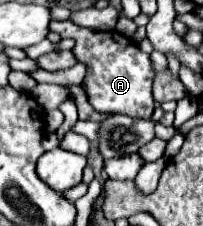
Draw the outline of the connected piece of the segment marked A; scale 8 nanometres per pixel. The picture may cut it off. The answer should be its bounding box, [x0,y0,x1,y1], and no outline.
[50,20,154,120]

